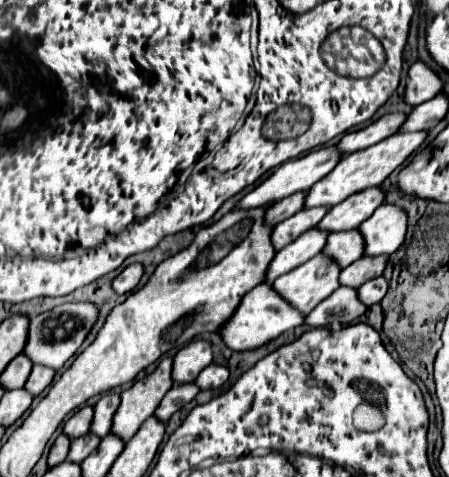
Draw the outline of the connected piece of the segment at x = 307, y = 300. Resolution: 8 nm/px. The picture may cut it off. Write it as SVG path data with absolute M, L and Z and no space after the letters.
M323 252L297 266L273 282L273 288L303 314L309 314L319 302L331 296L339 284L341 266Z

